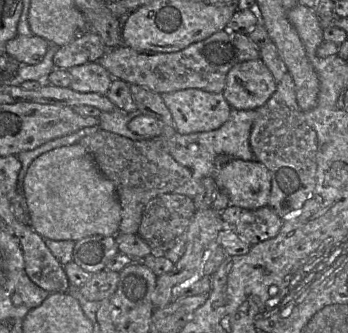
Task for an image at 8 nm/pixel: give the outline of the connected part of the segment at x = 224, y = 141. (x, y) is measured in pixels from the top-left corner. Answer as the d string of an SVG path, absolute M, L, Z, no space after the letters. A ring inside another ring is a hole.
M232 109L229 119L218 129L192 134L175 133L167 140L168 152L173 158L192 172L191 179L176 189L176 194L194 198L201 187L201 180L205 177L215 177L218 168L215 160L219 155L225 154L243 161L255 161L250 147L250 133L256 117L255 110Z

